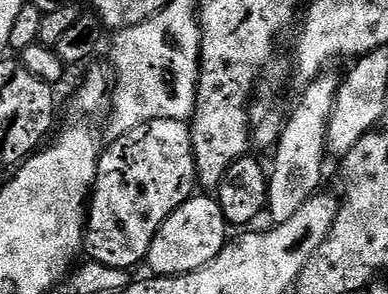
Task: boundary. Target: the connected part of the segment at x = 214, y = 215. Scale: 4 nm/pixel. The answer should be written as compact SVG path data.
M193 196L181 208L177 208L161 224L157 236L153 236L153 244L145 259L151 265L150 273L155 276L172 278L178 274L197 272L218 258L223 247L229 241L229 223L219 207L218 201L211 196L199 198Z

